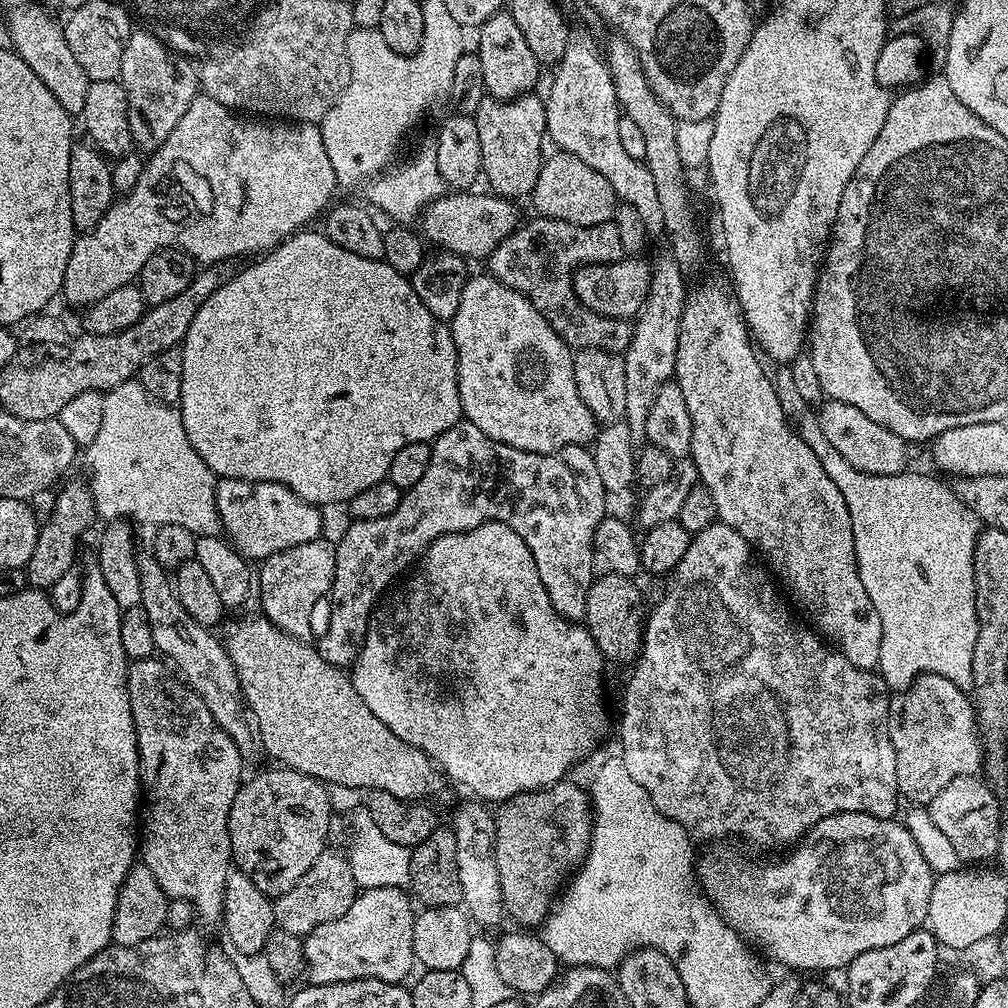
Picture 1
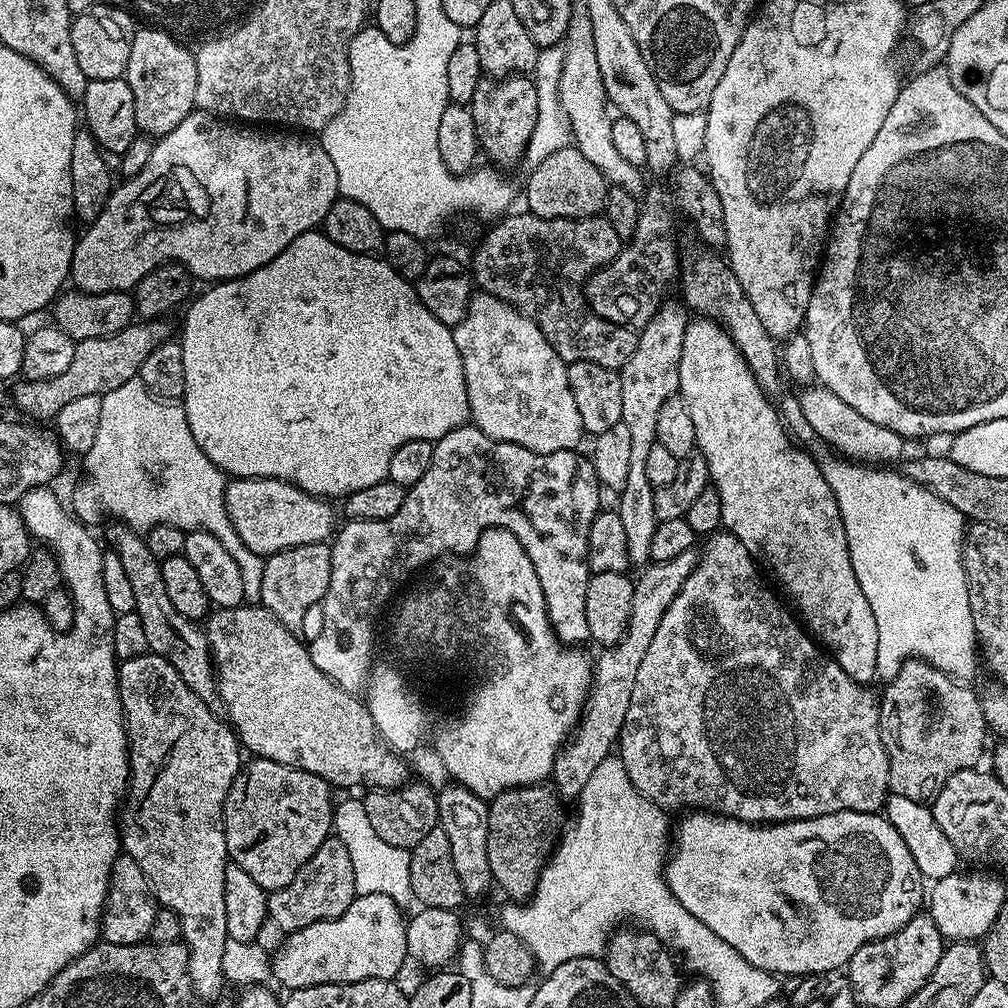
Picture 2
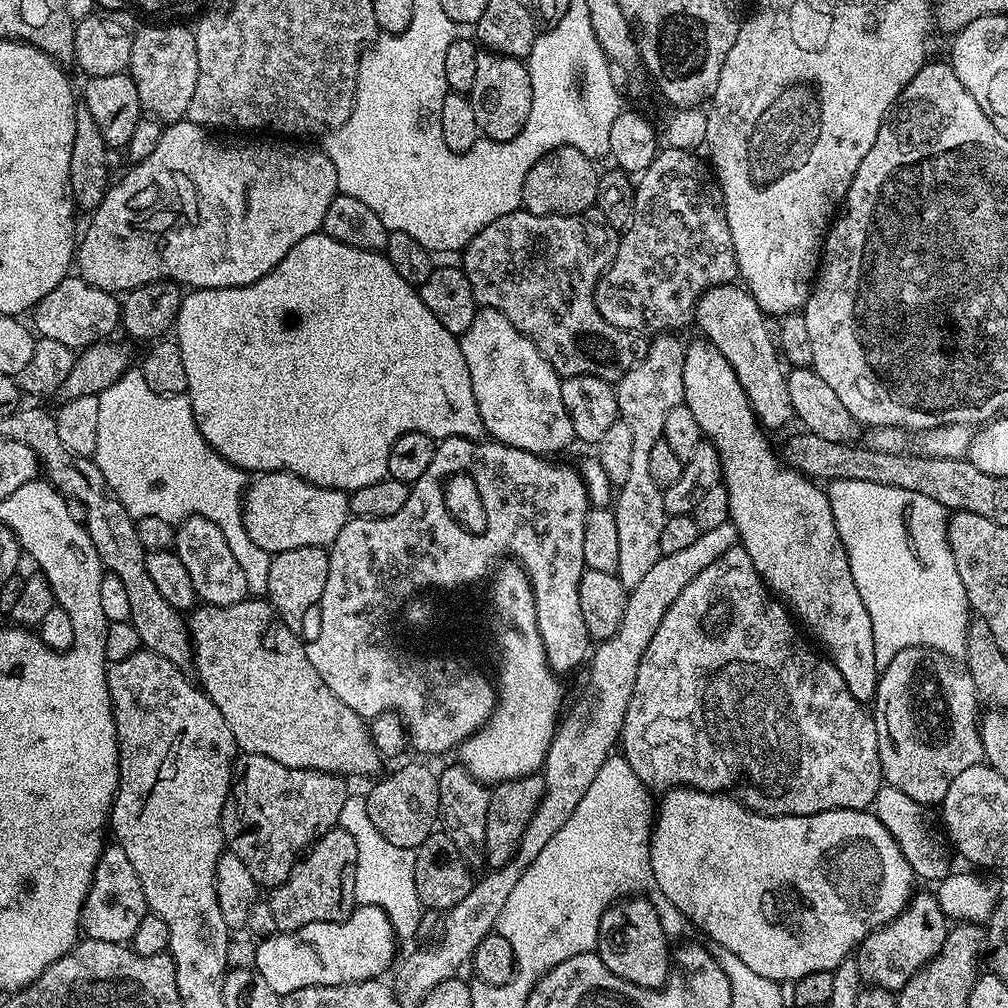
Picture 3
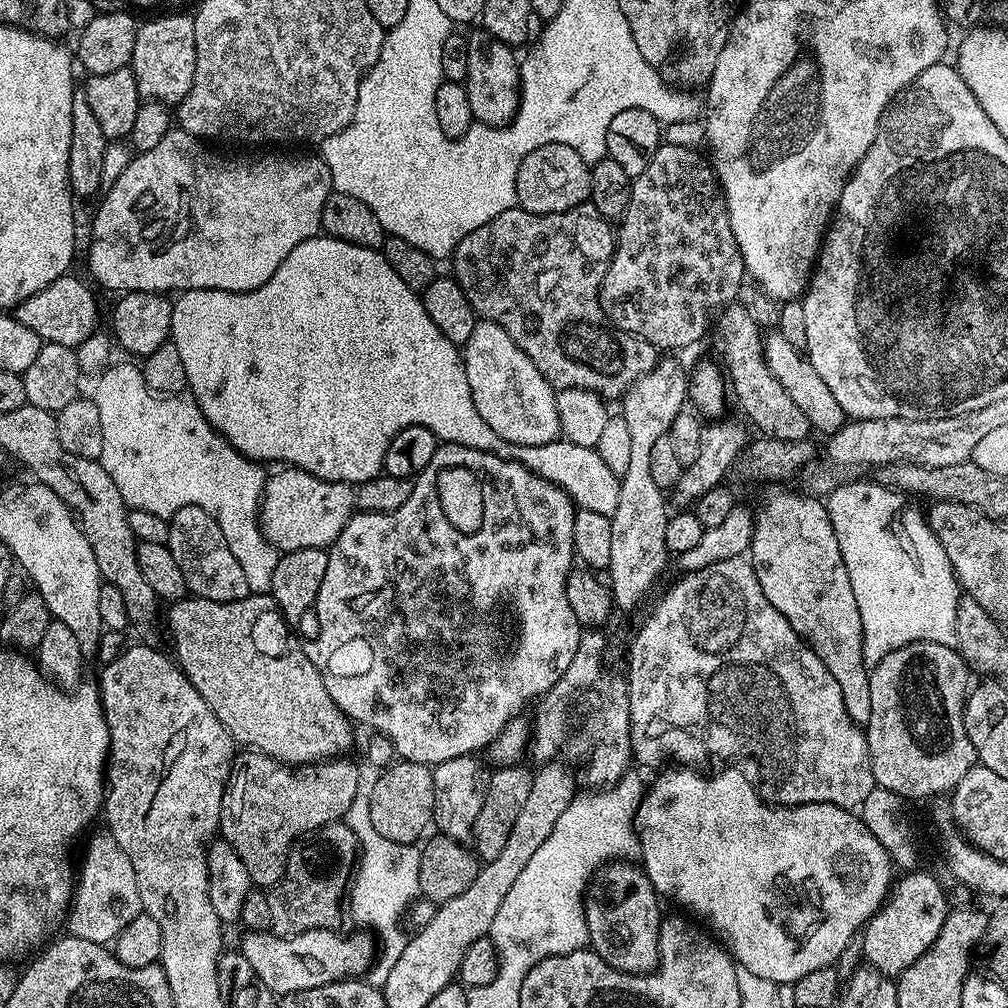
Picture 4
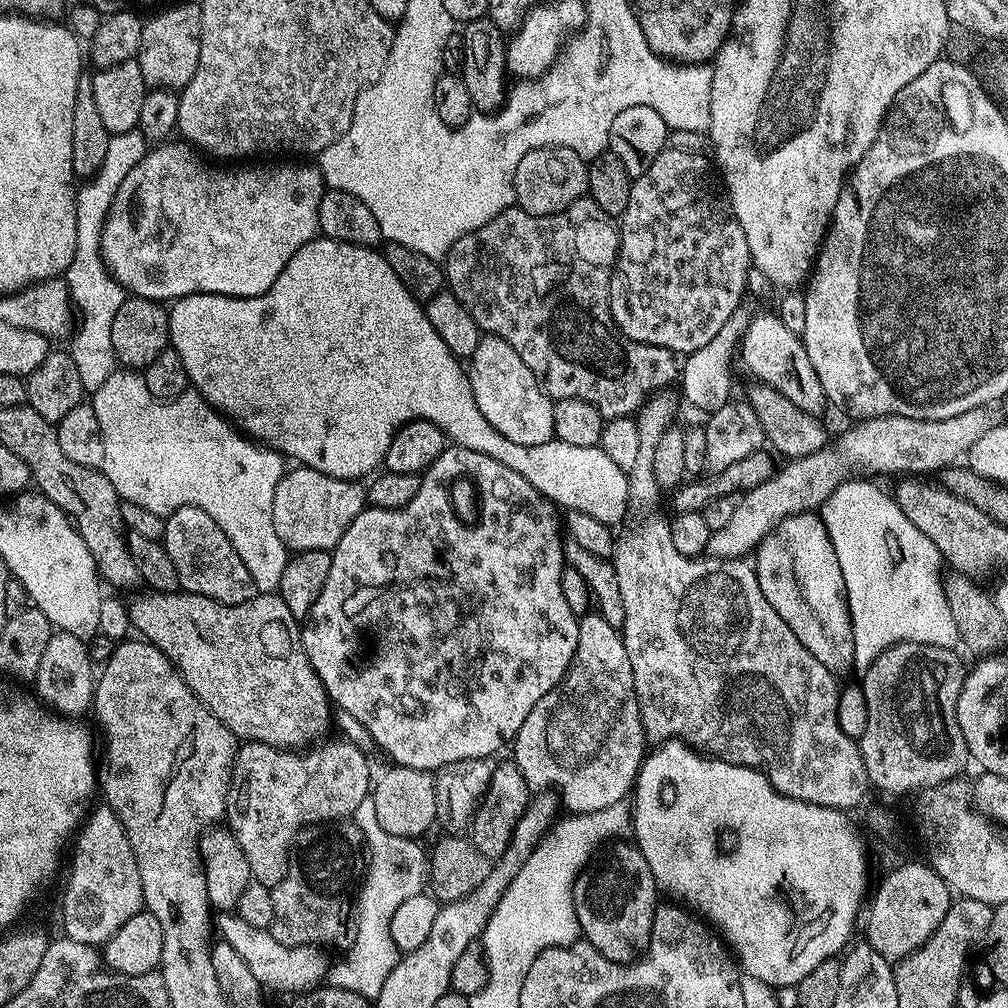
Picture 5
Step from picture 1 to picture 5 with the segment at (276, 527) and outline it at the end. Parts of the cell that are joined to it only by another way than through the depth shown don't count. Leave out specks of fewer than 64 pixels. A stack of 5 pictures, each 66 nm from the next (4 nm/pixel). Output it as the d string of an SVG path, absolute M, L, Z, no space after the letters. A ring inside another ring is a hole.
M292 466L274 490L274 530L293 553L306 550L327 552L346 534L350 522L366 507L366 488L359 480L330 478L313 468Z

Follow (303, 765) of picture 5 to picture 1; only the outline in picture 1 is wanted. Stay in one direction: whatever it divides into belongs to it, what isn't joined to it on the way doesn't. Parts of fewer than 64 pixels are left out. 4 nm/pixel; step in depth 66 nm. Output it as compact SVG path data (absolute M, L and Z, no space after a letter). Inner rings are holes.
M272 767L276 768L268 768L257 776L249 775L241 783L230 806L228 833L235 867L246 874L246 878L250 878L250 882L254 882L258 890L275 898L286 894L286 890L290 890L294 882L298 882L298 878L302 878L302 874L306 874L306 870L314 866L318 854L324 852L329 843L328 827L332 824L332 800L328 797L329 789L313 776L307 776L293 768Z

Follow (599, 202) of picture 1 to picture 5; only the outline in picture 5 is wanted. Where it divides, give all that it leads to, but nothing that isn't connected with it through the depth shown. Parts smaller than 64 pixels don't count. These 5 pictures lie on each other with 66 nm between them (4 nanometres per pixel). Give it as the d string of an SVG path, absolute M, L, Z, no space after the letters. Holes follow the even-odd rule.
M549 146L530 150L514 174L516 204L535 216L549 216L566 210L576 200L588 196L588 164L574 150Z

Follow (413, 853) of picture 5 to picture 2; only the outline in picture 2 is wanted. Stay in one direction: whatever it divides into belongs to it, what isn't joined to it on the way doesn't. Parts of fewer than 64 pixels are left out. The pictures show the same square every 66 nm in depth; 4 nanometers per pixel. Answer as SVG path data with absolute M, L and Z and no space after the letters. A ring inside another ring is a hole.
M363 799L344 800L332 809L332 830L335 839L341 840L350 850L350 862L354 862L354 886L357 896L366 894L384 894L395 904L407 906L413 903L414 897L410 886L411 851L398 846L390 846L390 842L382 842L370 826L370 818L366 815Z

